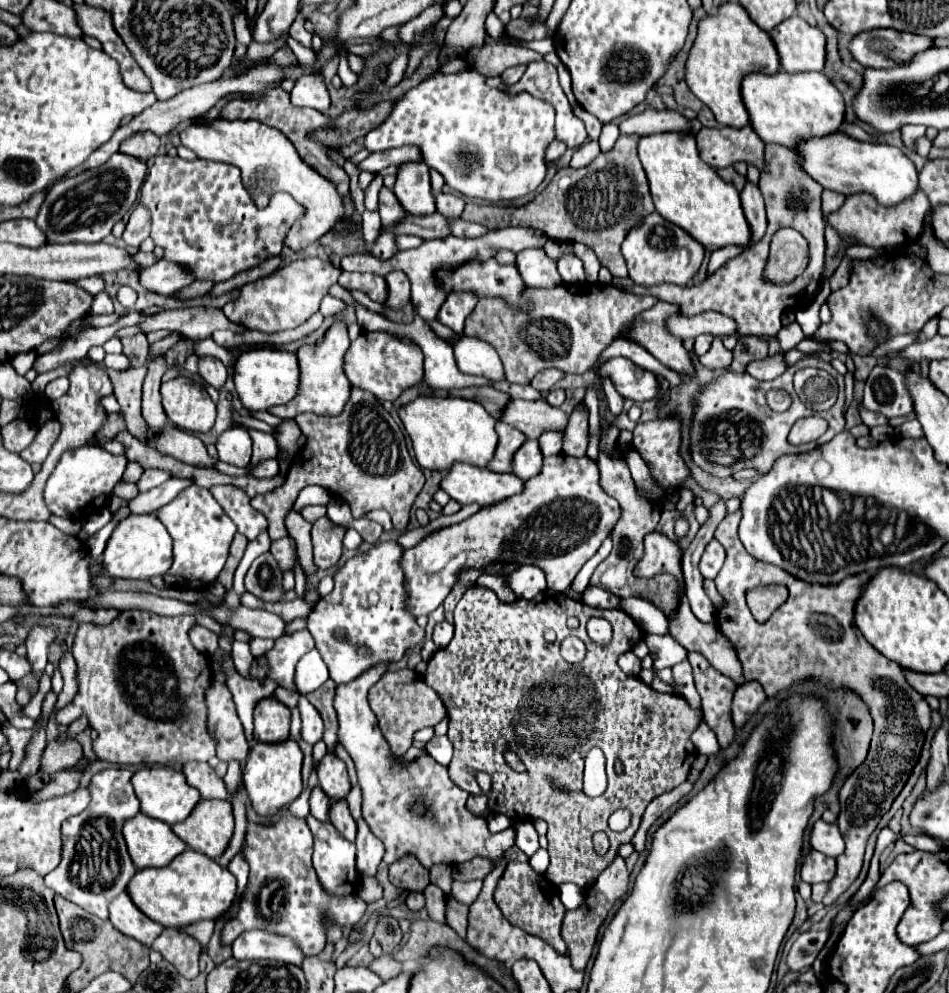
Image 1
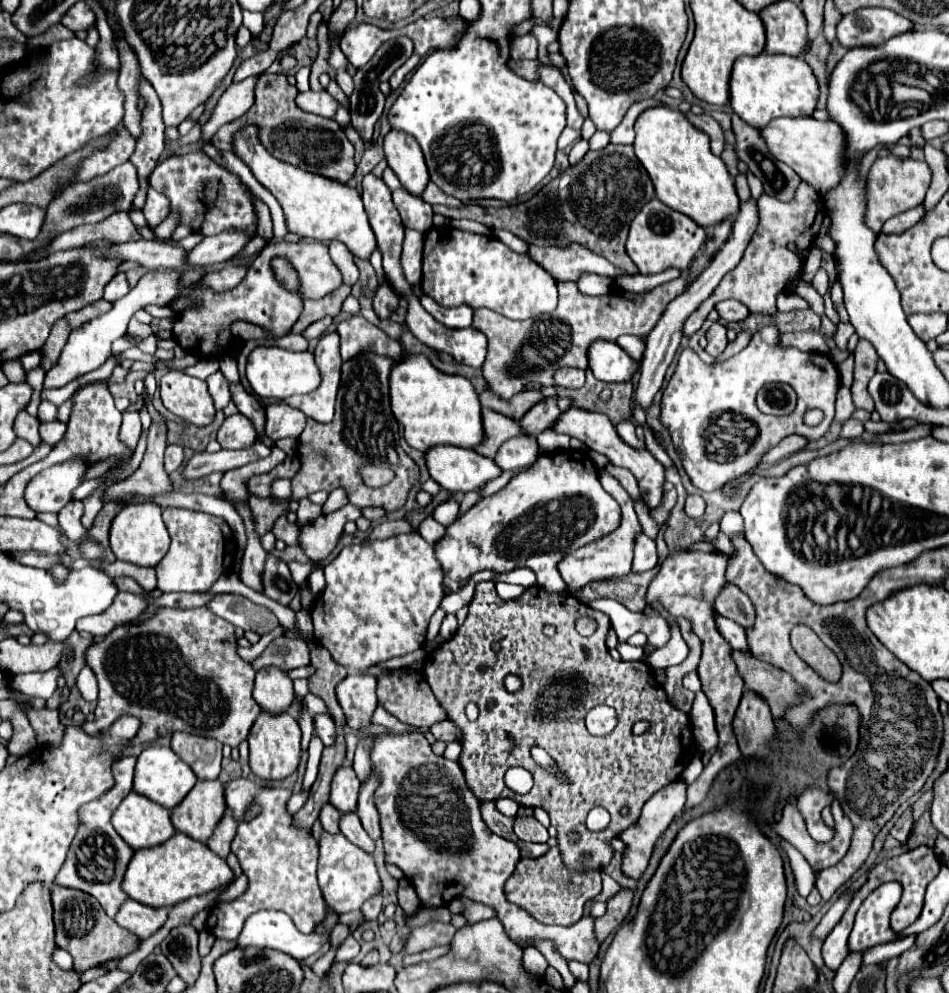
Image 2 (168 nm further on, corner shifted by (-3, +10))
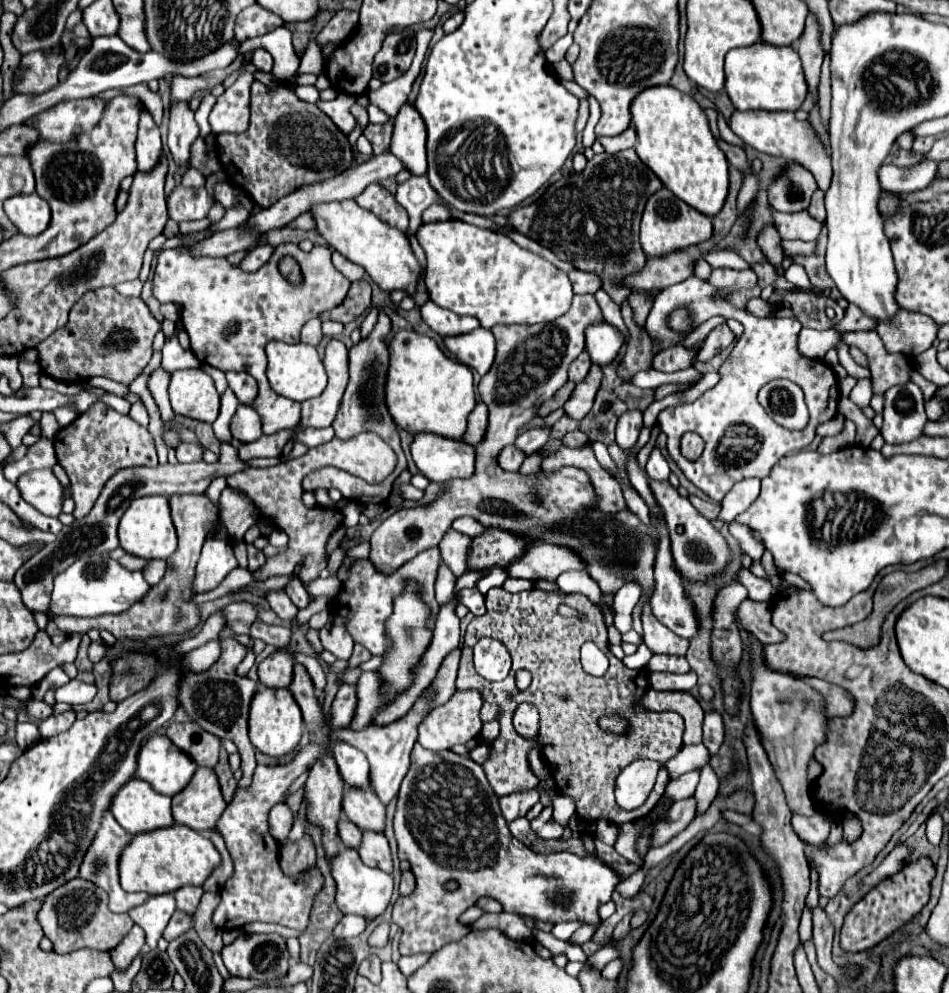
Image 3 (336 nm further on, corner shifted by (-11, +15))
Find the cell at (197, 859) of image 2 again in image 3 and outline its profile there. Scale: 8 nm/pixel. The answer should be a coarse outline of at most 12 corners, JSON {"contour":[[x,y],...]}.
{"contour":[[175,823],[133,837],[119,855],[129,893],[203,885],[221,855]]}

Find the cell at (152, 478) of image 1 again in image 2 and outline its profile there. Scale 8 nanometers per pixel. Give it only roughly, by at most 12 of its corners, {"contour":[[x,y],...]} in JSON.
{"contour":[[167,446],[165,470],[175,472],[183,464],[183,448]]}

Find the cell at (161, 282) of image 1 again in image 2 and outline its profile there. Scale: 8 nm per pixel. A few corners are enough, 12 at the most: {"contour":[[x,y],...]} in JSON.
{"contour":[[247,234],[207,236],[187,252],[185,264],[205,268],[233,258]]}

